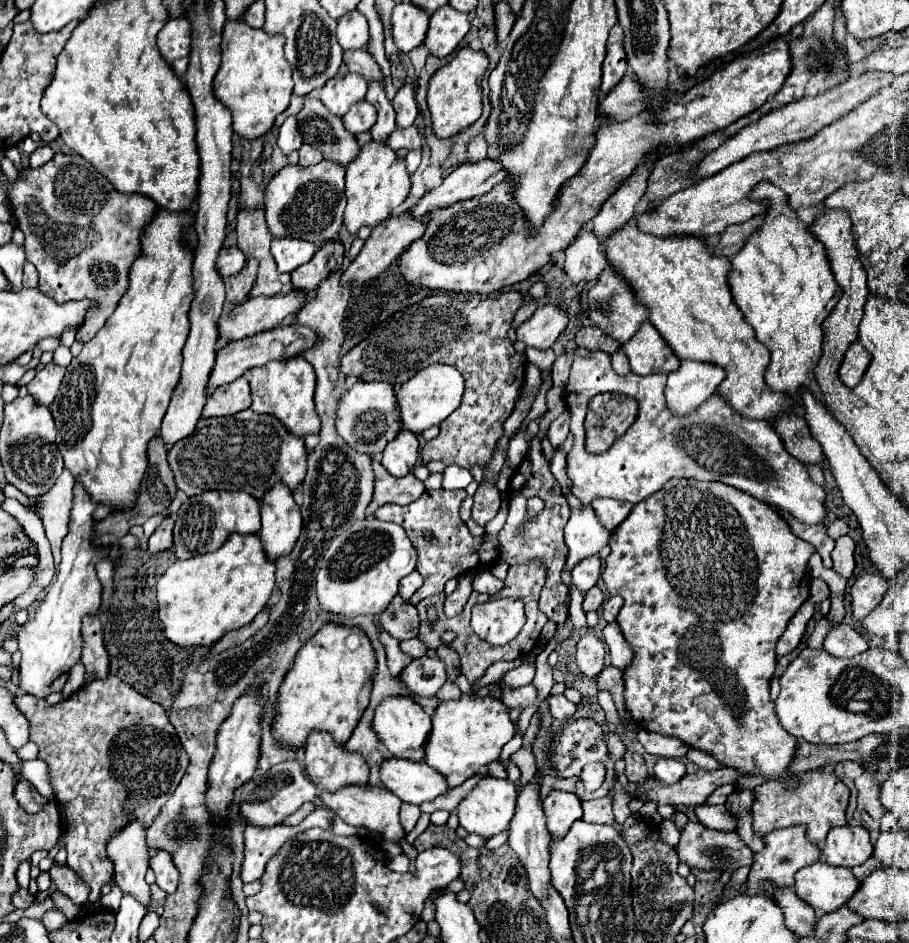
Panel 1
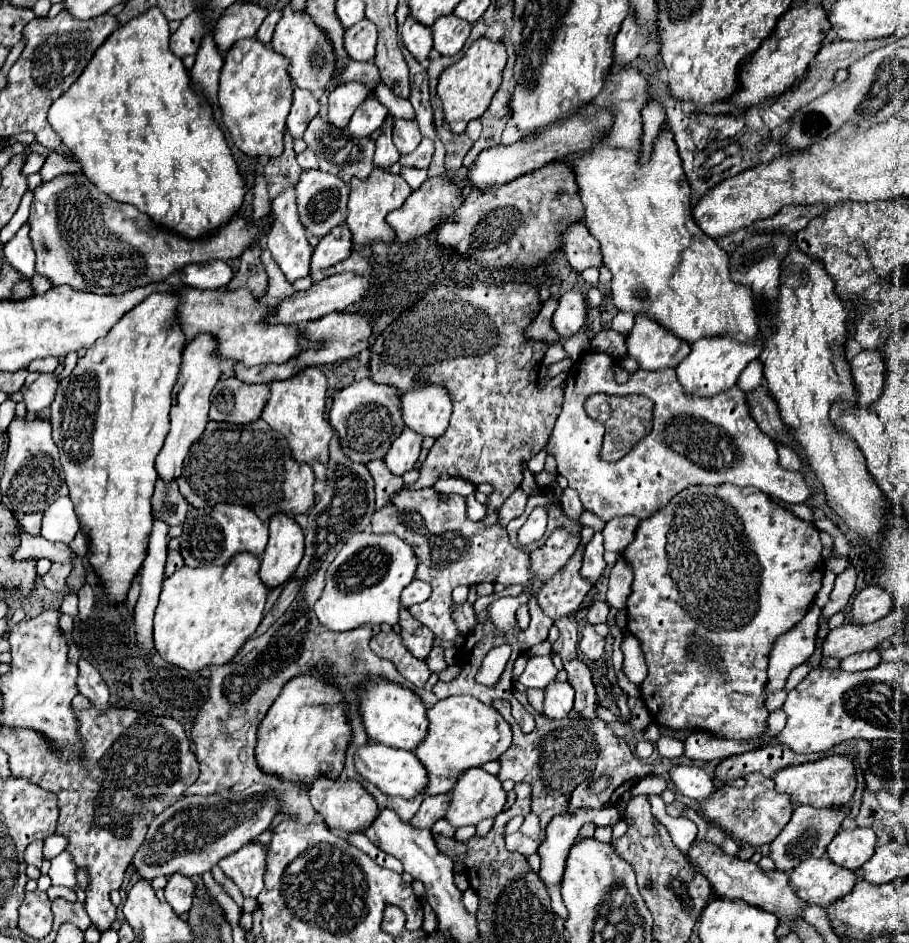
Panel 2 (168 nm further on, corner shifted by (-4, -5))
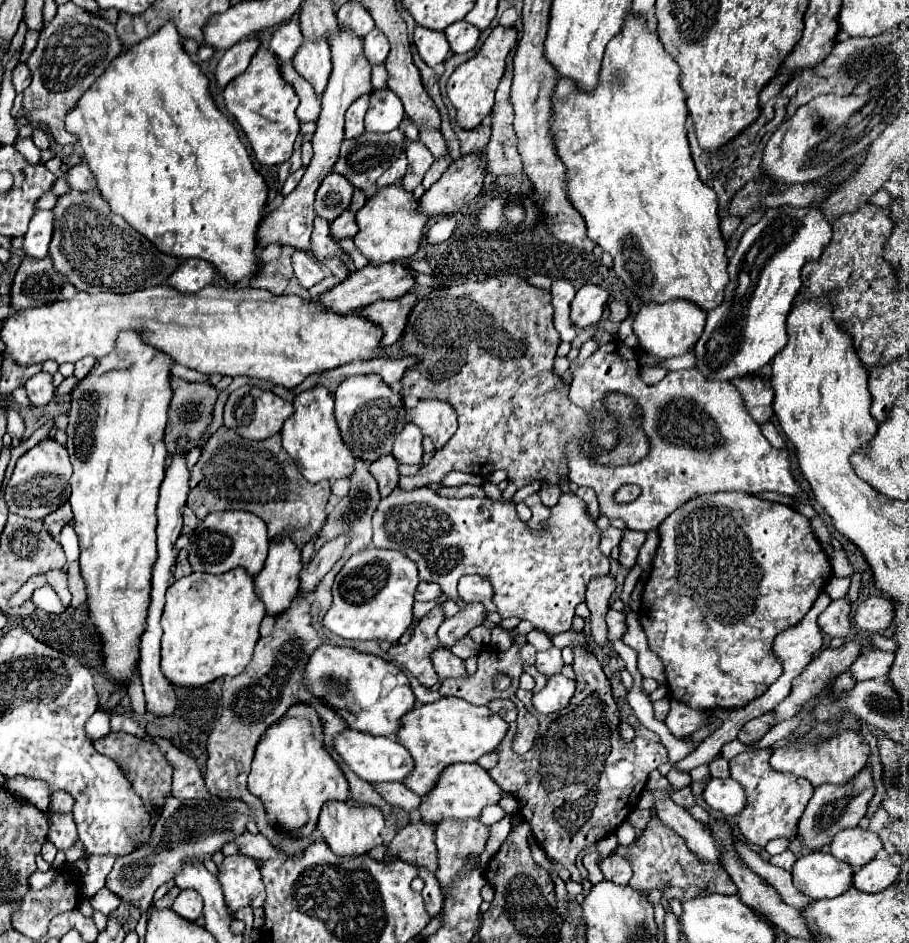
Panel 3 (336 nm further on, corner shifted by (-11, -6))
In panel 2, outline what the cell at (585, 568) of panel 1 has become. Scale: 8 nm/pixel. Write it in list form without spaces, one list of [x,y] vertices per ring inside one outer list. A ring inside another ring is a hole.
[[[595,532],[595,536],[591,538],[591,542],[587,544],[587,550],[585,550],[581,574],[585,574],[585,578],[589,578],[591,582],[597,582],[603,576],[603,570],[605,570],[603,534],[601,532]]]

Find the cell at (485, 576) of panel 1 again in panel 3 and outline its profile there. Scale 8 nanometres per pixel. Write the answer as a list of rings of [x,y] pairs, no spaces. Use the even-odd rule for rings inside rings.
[[[466,575],[458,583],[458,595],[466,603],[482,603],[488,611],[496,611],[496,605],[492,603],[494,591],[488,579],[478,577],[478,575]]]

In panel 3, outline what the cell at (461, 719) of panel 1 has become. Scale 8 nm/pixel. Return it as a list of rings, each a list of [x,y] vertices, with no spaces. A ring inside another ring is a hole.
[[[442,697],[428,705],[416,705],[414,711],[404,715],[402,729],[396,735],[416,761],[412,777],[406,779],[406,787],[420,797],[428,795],[446,767],[454,763],[476,763],[482,755],[496,751],[506,733],[508,723],[500,715],[492,713],[488,707],[476,707],[464,699]]]

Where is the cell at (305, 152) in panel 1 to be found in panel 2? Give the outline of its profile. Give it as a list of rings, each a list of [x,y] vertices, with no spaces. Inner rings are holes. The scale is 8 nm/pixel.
[[[309,148],[303,150],[301,154],[297,154],[297,162],[299,162],[299,166],[301,166],[303,170],[317,168],[317,158],[315,158],[315,154],[313,154]]]

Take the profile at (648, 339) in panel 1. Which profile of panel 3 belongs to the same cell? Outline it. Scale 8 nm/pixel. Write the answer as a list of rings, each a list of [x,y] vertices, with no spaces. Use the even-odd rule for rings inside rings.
[[[668,301],[668,303],[650,303],[644,305],[636,315],[634,315],[634,333],[638,337],[640,347],[658,359],[668,359],[676,355],[688,353],[694,343],[700,339],[706,323],[706,313],[698,311],[696,305],[686,303],[686,301]]]

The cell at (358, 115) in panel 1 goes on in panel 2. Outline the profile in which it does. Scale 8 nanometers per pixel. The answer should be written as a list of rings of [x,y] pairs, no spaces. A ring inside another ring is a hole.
[[[369,94],[361,102],[361,106],[355,110],[355,114],[349,122],[349,132],[357,138],[371,136],[377,128],[381,128],[381,124],[385,122],[387,116],[389,116],[389,110],[375,96]]]

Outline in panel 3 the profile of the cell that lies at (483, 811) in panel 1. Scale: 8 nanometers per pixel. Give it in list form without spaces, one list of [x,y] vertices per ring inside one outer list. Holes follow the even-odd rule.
[[[456,763],[444,769],[444,775],[440,777],[438,785],[424,799],[426,801],[422,801],[418,809],[424,821],[432,823],[440,823],[442,819],[464,821],[464,819],[478,819],[482,809],[488,805],[498,805],[502,799],[502,791],[498,783],[488,775],[488,771],[482,769],[478,763]]]

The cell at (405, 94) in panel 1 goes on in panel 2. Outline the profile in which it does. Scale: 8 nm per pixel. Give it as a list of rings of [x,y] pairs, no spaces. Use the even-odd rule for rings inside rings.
[[[395,120],[393,142],[401,154],[411,154],[419,146],[421,138],[423,136],[415,120]]]

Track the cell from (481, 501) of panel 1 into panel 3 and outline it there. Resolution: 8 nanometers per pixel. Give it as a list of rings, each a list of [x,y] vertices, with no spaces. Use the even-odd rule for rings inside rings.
[[[500,275],[484,281],[466,281],[448,289],[436,289],[414,305],[400,343],[404,355],[414,355],[418,359],[414,367],[404,371],[400,381],[402,395],[440,399],[450,403],[458,413],[458,431],[454,437],[436,451],[430,463],[424,465],[416,477],[400,477],[400,489],[414,491],[416,487],[440,483],[450,471],[488,477],[502,469],[506,471],[508,481],[516,487],[524,487],[534,479],[542,479],[550,485],[558,483],[560,477],[566,477],[564,445],[570,437],[586,439],[592,421],[584,419],[584,411],[568,399],[569,385],[552,371],[560,335],[552,323],[550,291],[536,289],[518,275]],[[484,313],[492,317],[492,323],[484,323]]]

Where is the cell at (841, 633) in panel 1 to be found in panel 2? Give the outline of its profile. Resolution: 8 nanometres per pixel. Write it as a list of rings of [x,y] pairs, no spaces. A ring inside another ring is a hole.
[[[865,650],[859,654],[851,654],[849,658],[841,660],[841,670],[845,672],[861,672],[877,666],[881,662],[881,656],[877,650]]]

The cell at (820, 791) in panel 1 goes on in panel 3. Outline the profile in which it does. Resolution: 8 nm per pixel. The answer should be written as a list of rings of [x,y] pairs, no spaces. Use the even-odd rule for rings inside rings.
[[[840,731],[838,737],[820,743],[818,747],[806,745],[800,751],[792,751],[792,749],[776,749],[770,757],[770,765],[776,771],[784,771],[784,773],[792,773],[796,777],[804,777],[812,783],[812,787],[820,787],[824,783],[848,783],[848,779],[854,779],[868,763],[868,743],[864,741],[864,737],[856,731]]]

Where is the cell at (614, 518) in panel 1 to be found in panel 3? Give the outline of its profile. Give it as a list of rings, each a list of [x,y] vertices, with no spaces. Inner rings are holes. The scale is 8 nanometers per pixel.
[[[624,529],[622,531],[622,541],[620,541],[620,563],[624,567],[634,567],[636,565],[636,557],[640,547],[646,541],[646,533],[644,531],[632,531],[632,529]]]

